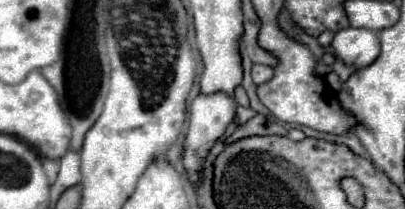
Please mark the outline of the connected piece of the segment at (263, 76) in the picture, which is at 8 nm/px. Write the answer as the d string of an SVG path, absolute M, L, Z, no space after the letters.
M254 65L254 67L252 67L252 81L254 81L256 85L266 83L272 75L274 75L272 67L266 67L266 65Z

